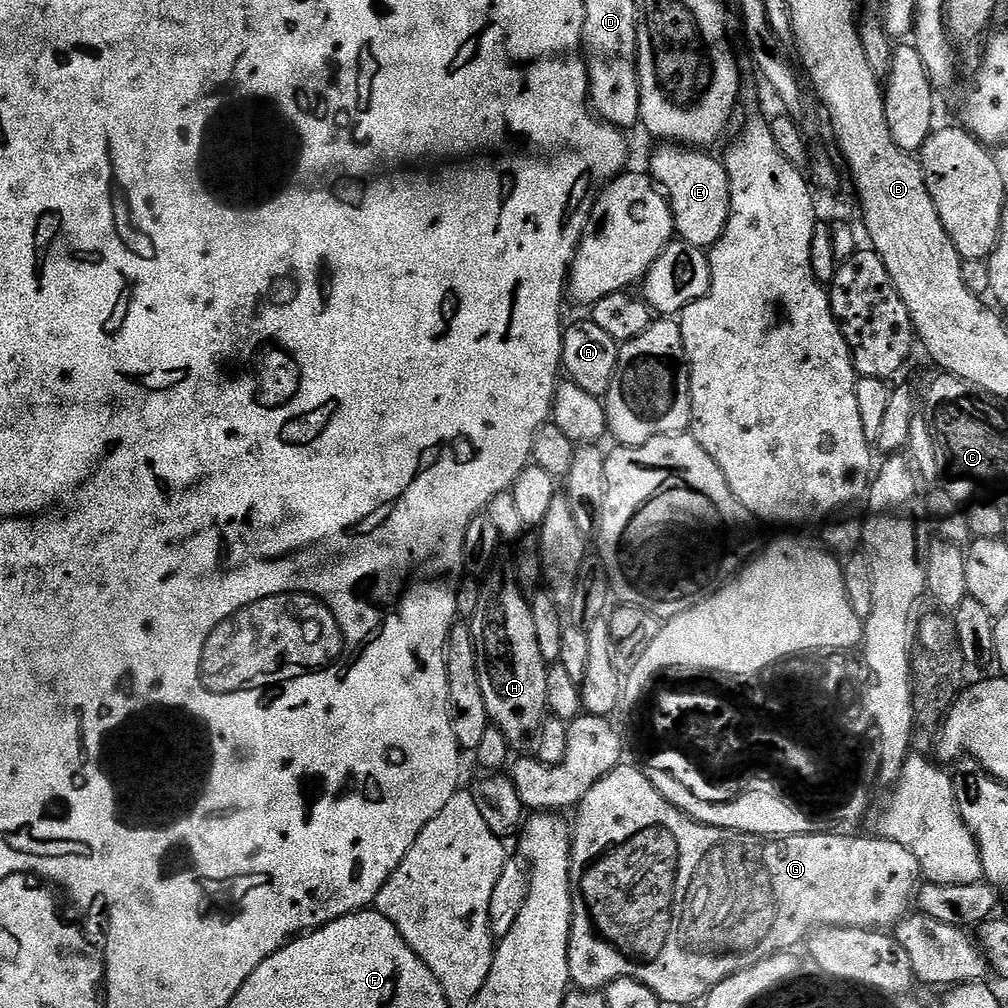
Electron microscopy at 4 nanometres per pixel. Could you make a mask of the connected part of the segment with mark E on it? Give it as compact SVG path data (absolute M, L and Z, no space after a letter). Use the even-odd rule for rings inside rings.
M664 142L652 156L650 175L666 193L676 223L675 235L690 246L711 250L722 238L730 214L730 186L728 171L708 150Z

